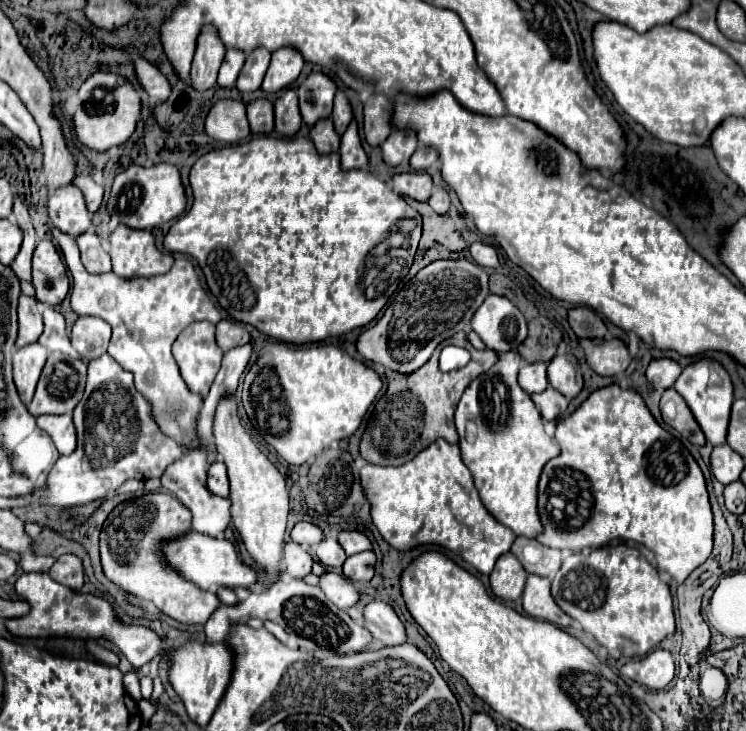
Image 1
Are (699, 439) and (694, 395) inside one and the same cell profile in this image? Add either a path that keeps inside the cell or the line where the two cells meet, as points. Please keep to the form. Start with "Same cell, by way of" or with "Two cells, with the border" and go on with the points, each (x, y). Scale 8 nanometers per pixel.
Two cells, with the border (673, 388), (675, 388), (677, 393), (681, 394), (681, 397), (689, 405), (689, 409), (693, 412), (697, 423), (699, 423), (705, 434), (706, 442)

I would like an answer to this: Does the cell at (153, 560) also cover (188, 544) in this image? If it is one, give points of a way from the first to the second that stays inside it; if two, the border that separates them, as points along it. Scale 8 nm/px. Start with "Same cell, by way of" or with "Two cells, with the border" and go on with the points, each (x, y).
Two cells, with the border (192, 530), (181, 538), (163, 543), (163, 557), (185, 579), (192, 581), (201, 589), (217, 592)

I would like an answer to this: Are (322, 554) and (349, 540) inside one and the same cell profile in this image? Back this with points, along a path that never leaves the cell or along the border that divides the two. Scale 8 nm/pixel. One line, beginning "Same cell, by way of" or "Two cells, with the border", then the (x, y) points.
Two cells, with the border (335, 534), (337, 541), (339, 542), (339, 545), (343, 547), (345, 553), (348, 556)

